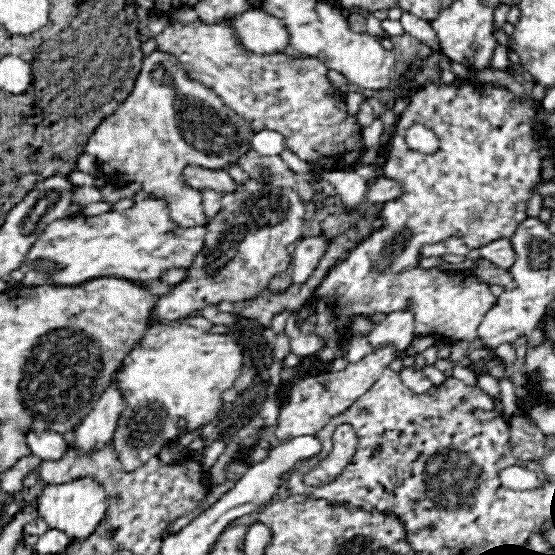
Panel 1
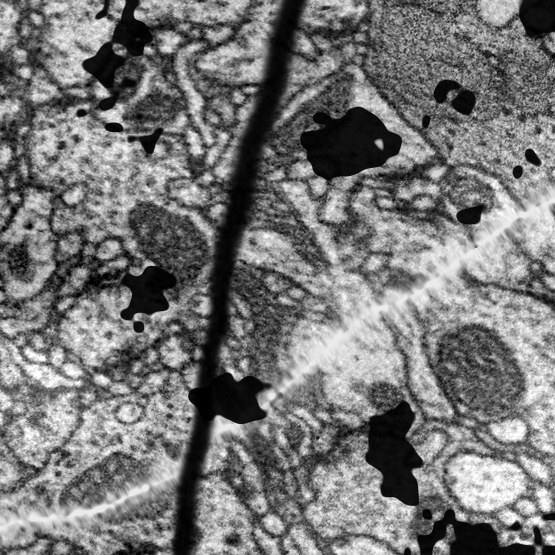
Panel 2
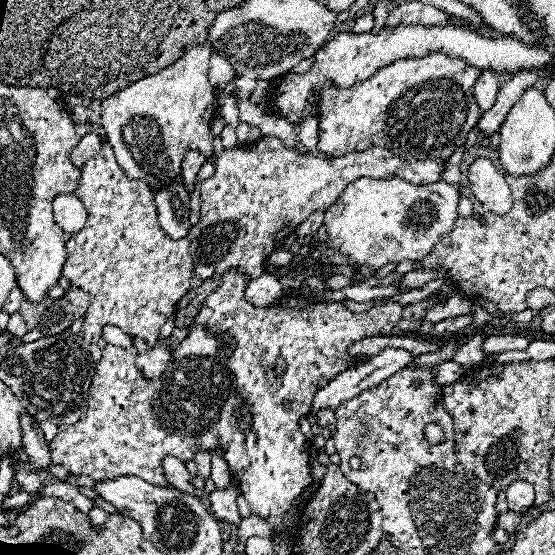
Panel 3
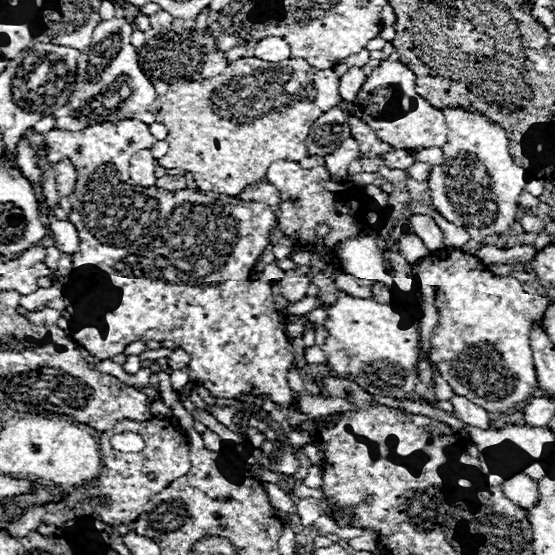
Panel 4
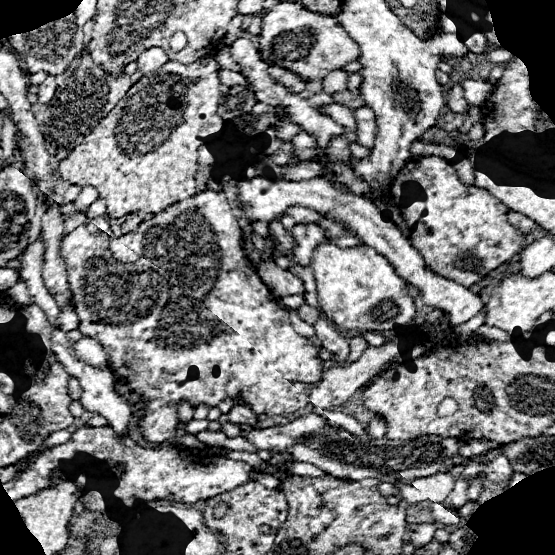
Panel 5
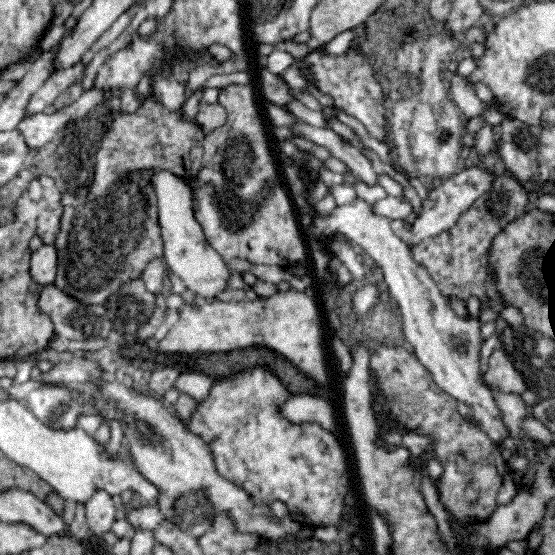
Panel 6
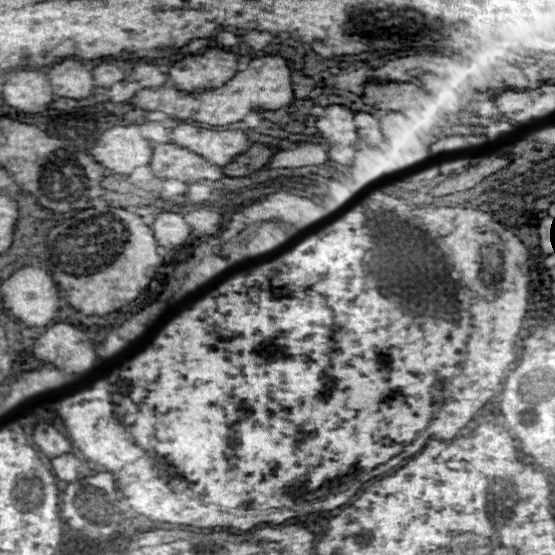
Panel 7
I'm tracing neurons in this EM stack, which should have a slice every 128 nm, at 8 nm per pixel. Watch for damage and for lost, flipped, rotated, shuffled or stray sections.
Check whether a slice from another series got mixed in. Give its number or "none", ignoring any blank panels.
7

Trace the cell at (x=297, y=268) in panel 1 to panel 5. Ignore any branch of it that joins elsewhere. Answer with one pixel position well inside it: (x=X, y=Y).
(x=279, y=282)

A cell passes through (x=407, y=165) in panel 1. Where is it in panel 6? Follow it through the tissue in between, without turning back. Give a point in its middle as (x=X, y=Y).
(x=264, y=193)

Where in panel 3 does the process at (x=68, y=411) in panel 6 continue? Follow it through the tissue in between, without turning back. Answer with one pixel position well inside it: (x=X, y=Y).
(x=151, y=124)

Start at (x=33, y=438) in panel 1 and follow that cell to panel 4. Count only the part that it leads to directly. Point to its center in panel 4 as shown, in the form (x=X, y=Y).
(x=538, y=413)

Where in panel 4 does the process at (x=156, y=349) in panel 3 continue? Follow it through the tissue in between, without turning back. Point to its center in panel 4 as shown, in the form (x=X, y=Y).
(x=143, y=166)

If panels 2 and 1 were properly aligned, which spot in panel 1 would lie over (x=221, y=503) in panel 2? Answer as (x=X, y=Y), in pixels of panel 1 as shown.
(x=320, y=510)

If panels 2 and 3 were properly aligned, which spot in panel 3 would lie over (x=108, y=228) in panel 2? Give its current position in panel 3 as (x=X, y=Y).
(x=181, y=444)

